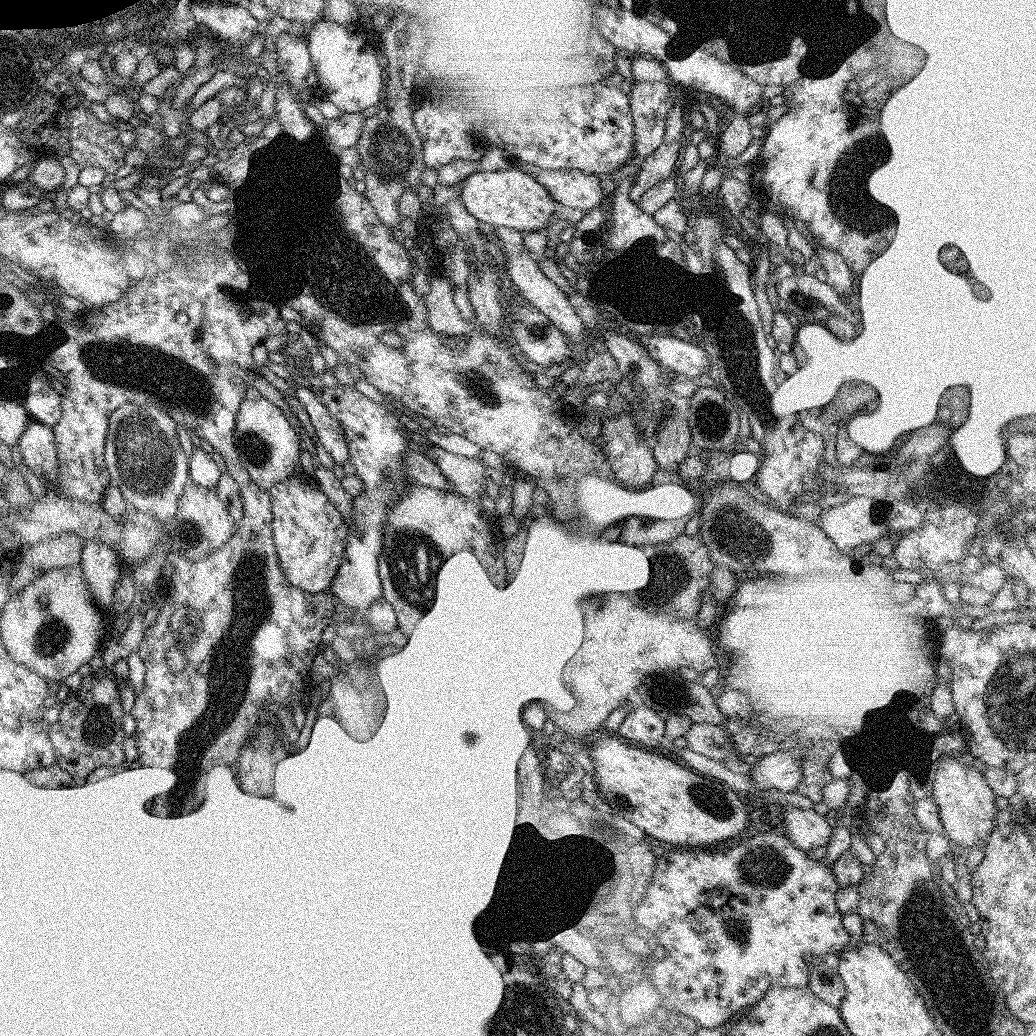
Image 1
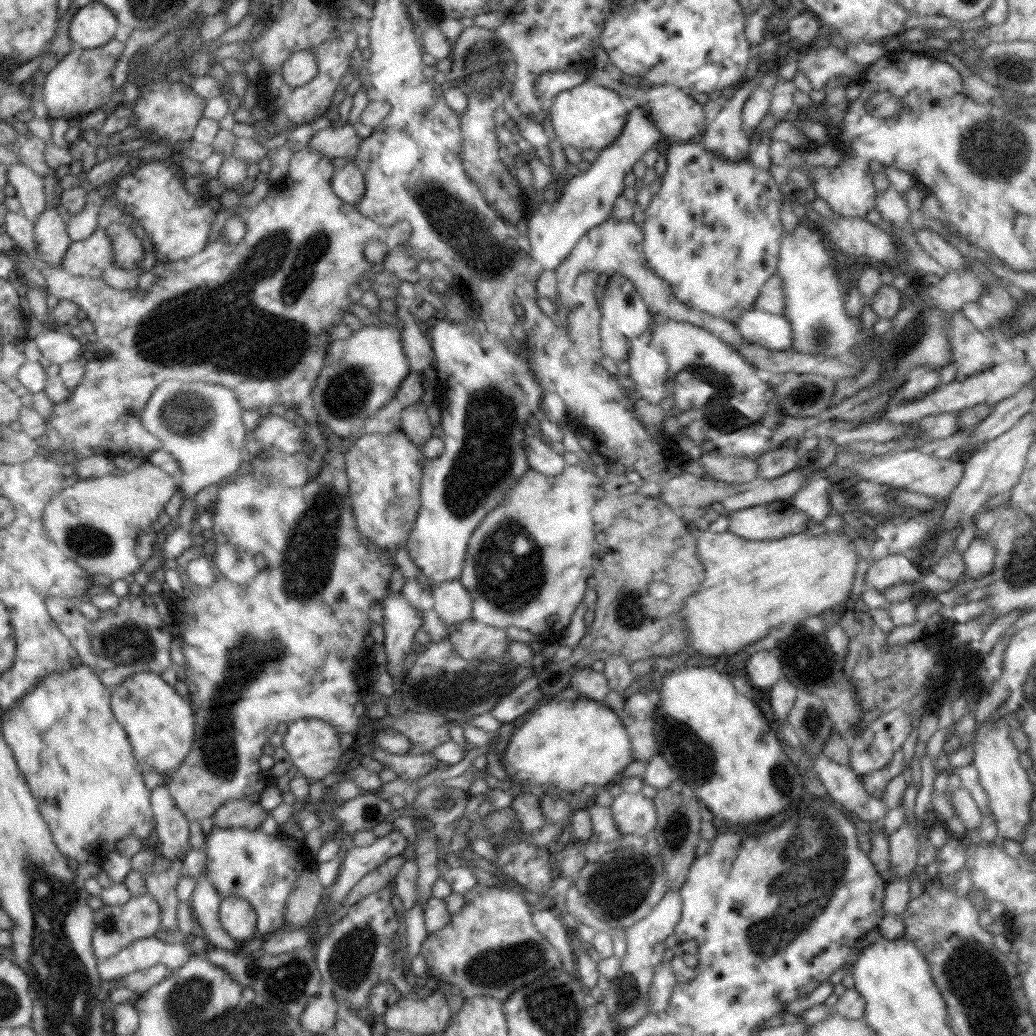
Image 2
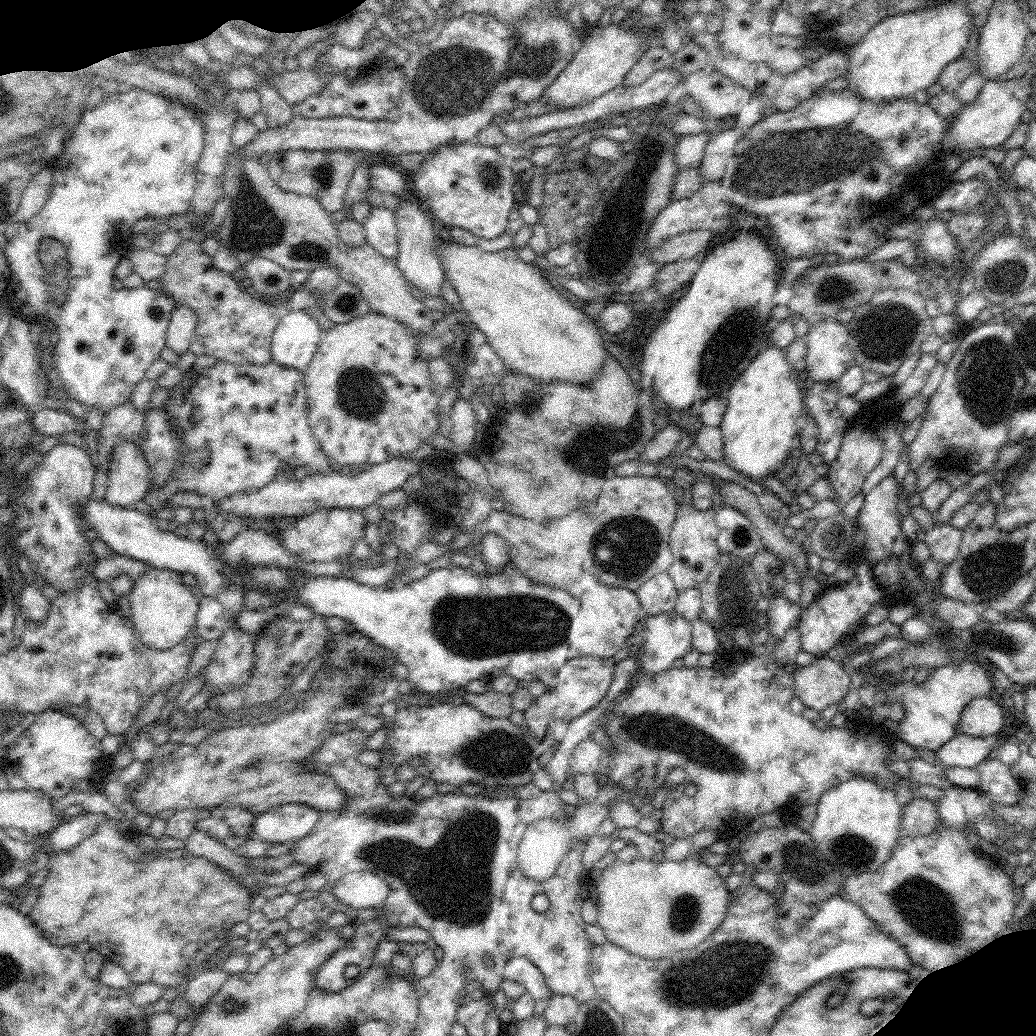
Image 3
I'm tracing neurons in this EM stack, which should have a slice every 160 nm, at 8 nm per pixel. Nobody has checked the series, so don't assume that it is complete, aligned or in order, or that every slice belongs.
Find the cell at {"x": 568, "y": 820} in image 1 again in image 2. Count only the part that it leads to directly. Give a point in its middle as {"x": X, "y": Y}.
{"x": 633, "y": 814}

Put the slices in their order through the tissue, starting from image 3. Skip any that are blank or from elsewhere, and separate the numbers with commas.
3, 2, 1

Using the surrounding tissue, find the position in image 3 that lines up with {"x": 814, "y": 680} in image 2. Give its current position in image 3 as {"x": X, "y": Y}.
{"x": 615, "y": 260}

